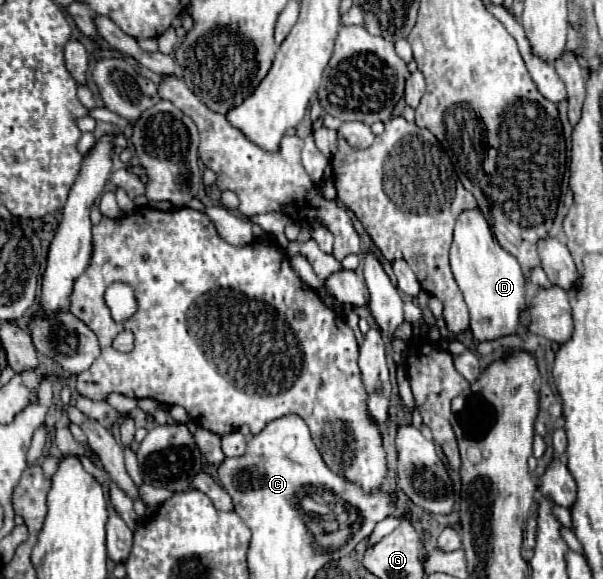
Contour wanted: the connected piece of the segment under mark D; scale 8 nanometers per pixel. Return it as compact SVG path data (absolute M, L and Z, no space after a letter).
M479 210L463 212L455 224L451 246L451 270L465 296L471 314L473 338L497 340L501 336L517 334L523 330L521 314L527 310L527 276L523 274L517 258L503 250L493 236L487 220Z

